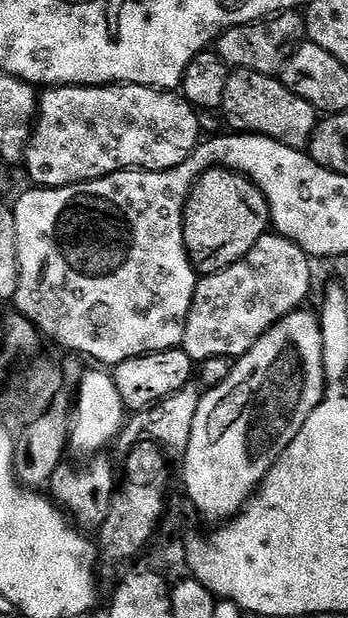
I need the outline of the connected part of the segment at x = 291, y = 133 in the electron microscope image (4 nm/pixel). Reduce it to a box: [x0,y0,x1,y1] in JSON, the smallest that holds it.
[221,70,317,150]

